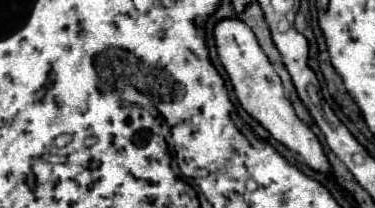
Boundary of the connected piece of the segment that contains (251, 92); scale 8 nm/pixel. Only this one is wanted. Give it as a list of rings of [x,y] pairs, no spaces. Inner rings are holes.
[[[226,18],[220,20],[214,26],[214,40],[216,40],[216,50],[218,50],[218,58],[220,64],[224,66],[236,98],[240,102],[240,106],[256,120],[260,122],[260,126],[264,126],[274,140],[278,140],[280,144],[284,144],[290,152],[294,152],[296,156],[300,156],[300,160],[310,166],[316,172],[322,172],[326,176],[332,176],[332,166],[322,150],[320,140],[316,138],[316,134],[294,114],[294,108],[290,104],[290,100],[284,96],[284,86],[280,76],[274,72],[270,60],[266,58],[266,54],[262,52],[254,32],[238,18]]]

